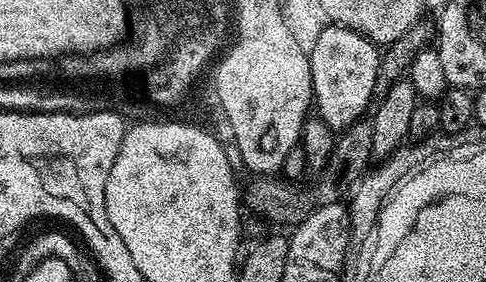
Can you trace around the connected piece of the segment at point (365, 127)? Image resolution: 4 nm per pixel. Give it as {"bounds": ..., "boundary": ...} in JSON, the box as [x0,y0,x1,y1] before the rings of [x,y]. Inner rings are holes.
{"bounds":[241,120,373,228],"boundary":[[[360,120],[348,126],[338,135],[337,144],[329,156],[323,170],[318,171],[316,182],[308,186],[294,186],[291,182],[282,182],[279,176],[255,176],[250,180],[247,190],[242,191],[241,198],[255,214],[268,218],[271,222],[280,222],[286,228],[294,228],[307,219],[317,208],[325,204],[333,204],[344,196],[363,178],[370,160],[373,160],[371,145],[373,144],[373,128],[370,121]]]}

